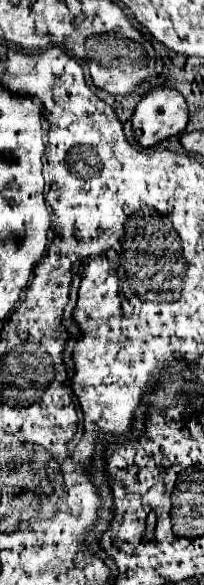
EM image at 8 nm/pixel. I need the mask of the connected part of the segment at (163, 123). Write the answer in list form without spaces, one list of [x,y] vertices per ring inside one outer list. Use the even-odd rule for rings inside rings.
[[[169,86],[151,88],[137,104],[133,114],[133,132],[141,146],[155,146],[187,126],[185,98]]]

